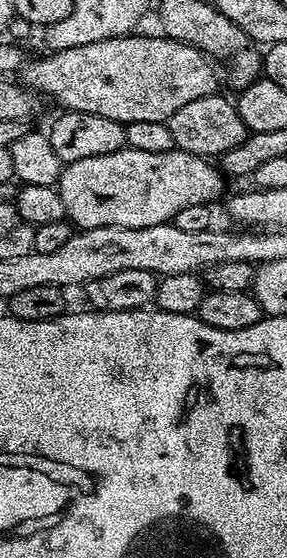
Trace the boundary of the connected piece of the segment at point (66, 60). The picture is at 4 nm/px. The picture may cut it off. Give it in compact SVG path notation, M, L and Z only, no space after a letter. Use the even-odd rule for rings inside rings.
M136 37L98 40L97 43L82 44L81 47L44 52L41 58L23 63L18 74L19 81L45 99L53 98L64 110L90 112L94 116L106 116L106 120L118 120L125 124L138 120L167 122L174 112L178 112L178 108L190 104L190 100L217 93L216 70L212 67L215 65L207 54L184 42L175 42L173 38Z

